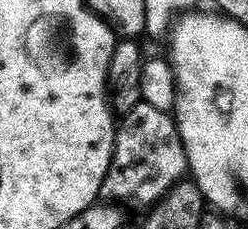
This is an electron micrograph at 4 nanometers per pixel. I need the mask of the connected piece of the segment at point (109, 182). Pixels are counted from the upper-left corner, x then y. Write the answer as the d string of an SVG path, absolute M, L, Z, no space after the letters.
M142 100L120 118L117 125L117 134L113 140L113 158L107 167L107 175L101 184L100 196L109 203L122 201L125 205L145 205L145 207L149 207L160 201L177 182L181 181L186 176L188 168L189 160L177 130L176 120L166 110L151 107L146 101Z

